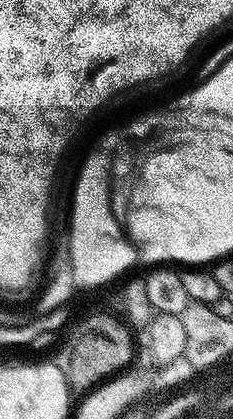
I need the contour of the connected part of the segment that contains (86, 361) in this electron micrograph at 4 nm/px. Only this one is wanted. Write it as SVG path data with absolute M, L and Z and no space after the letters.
M93 314L83 319L55 358L55 365L74 391L92 389L116 375L125 368L123 366L128 364L133 354L130 329L116 315L107 314Z

